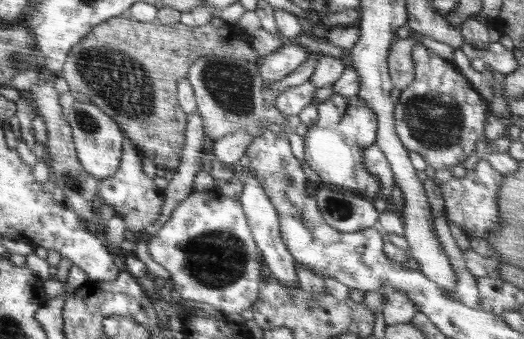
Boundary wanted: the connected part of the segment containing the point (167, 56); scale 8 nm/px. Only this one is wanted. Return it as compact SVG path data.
M117 16L97 25L79 44L75 44L67 54L62 72L58 75L65 78L65 82L69 85L69 92L72 92L75 101L94 104L114 120L124 135L138 147L142 157L145 156L158 167L173 171L179 167L181 161L188 118L177 104L177 81L187 76L188 68L197 60L197 57L204 57L211 53L219 57L245 59L250 63L257 63L260 60L250 44L250 38L218 39L217 29L211 24L188 28L179 22L163 25L156 18L152 22L145 23Z

